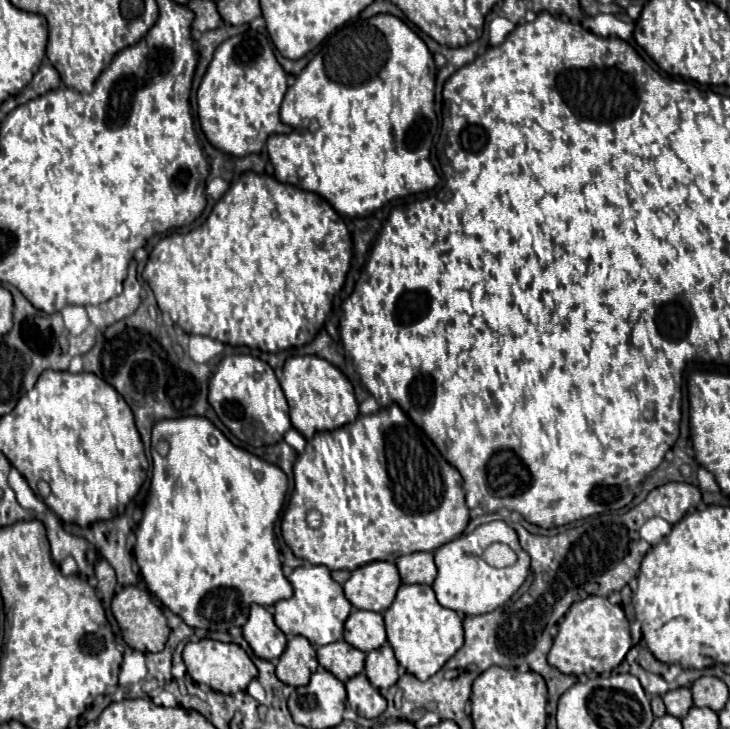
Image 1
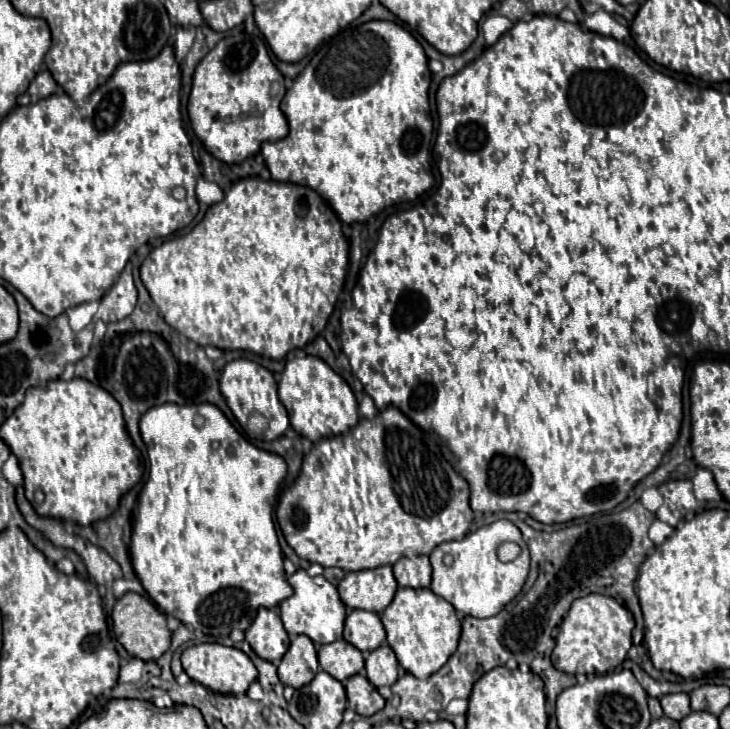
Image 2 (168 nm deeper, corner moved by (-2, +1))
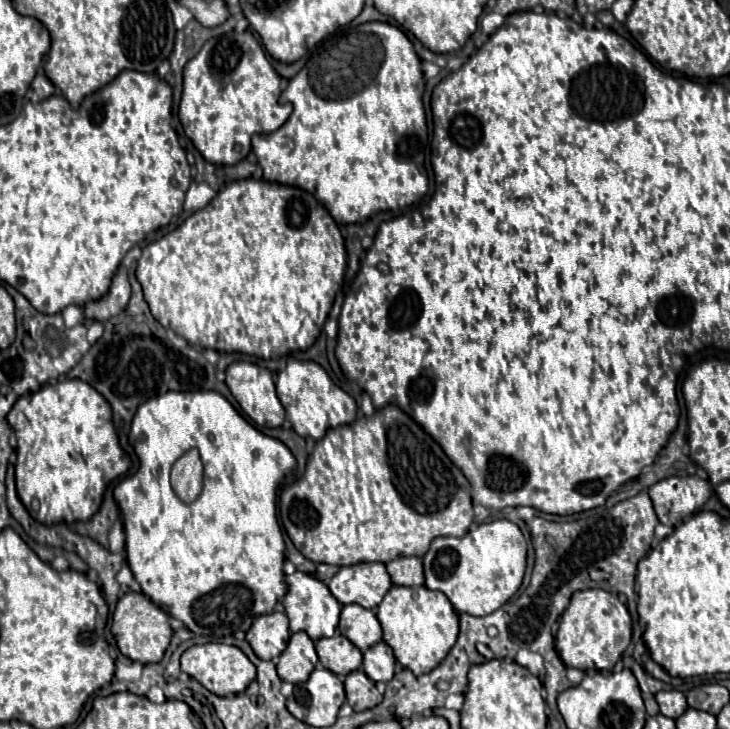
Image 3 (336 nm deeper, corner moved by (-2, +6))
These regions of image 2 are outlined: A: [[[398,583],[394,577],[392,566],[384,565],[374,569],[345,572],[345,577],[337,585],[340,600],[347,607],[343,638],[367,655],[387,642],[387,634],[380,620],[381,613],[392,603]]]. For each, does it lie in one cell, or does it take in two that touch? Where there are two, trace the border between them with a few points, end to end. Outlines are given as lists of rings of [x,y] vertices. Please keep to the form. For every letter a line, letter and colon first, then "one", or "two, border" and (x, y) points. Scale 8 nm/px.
A: two, border (348, 610), (363, 608), (372, 610), (379, 615)

